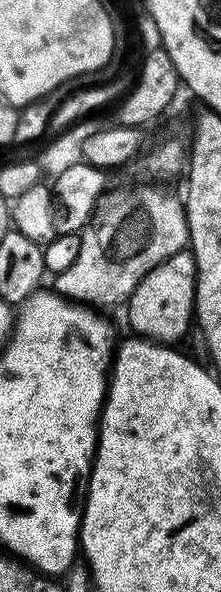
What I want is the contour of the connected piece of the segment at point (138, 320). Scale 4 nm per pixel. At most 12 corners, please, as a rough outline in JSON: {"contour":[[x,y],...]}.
{"contour":[[184,249],[125,303],[135,335],[178,344],[195,321],[198,269]]}

